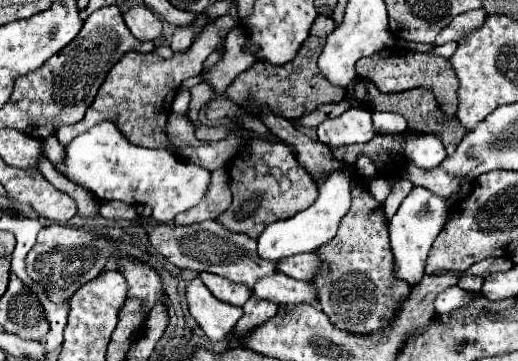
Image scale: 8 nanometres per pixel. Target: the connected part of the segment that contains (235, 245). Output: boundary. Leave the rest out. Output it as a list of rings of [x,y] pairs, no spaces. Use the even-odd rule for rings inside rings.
[[[206,220],[200,224],[190,226],[170,226],[170,224],[158,224],[158,226],[146,226],[150,244],[174,266],[188,268],[194,272],[212,272],[220,274],[236,284],[244,284],[250,290],[254,290],[254,284],[264,278],[278,272],[274,260],[264,260],[256,254],[256,240],[246,234],[234,234],[226,228],[222,228],[216,220]]]

